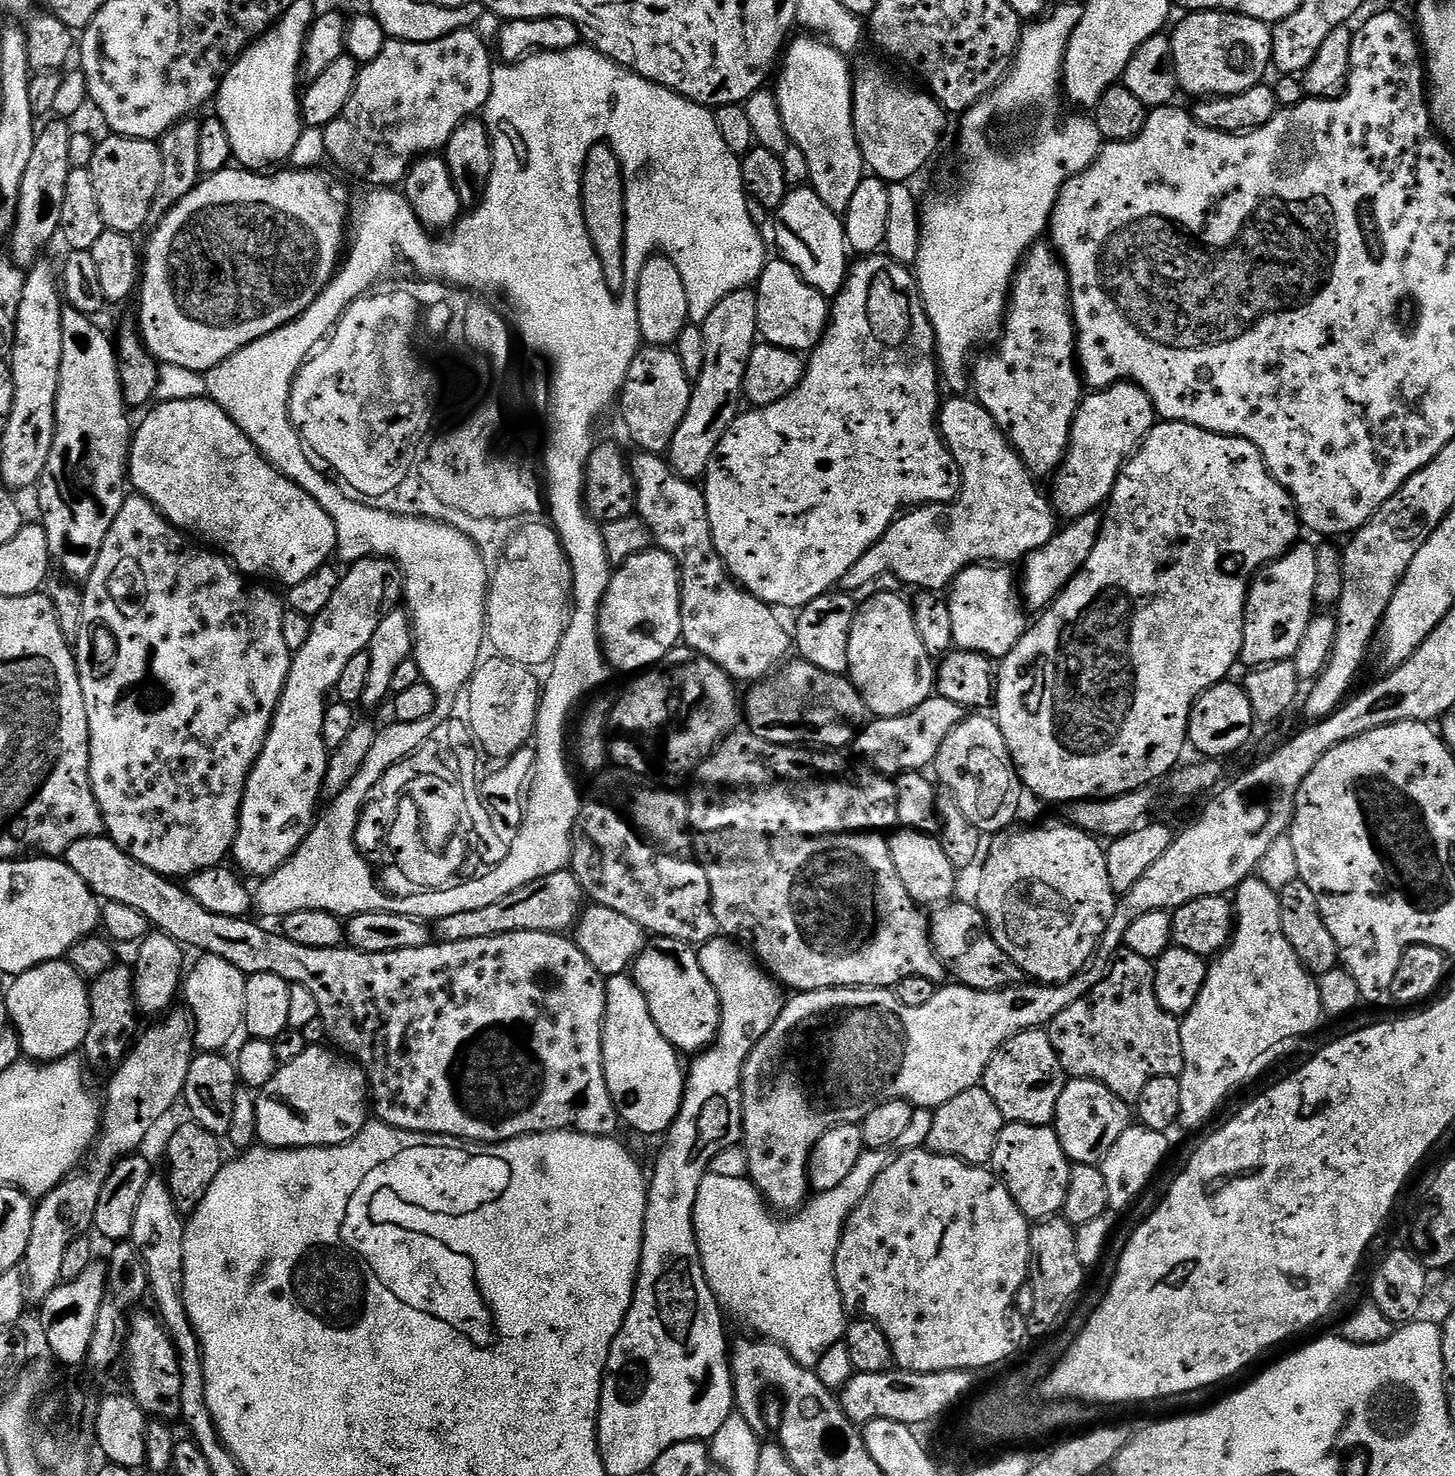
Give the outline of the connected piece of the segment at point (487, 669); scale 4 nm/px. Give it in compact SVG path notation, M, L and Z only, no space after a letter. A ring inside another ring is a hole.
M490 656L477 665L466 688L468 722L479 744L492 756L509 759L527 745L535 733L541 681L519 661Z

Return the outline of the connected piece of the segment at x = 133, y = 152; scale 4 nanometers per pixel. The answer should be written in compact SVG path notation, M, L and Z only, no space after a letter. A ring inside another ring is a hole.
M108 134L105 137L97 143L94 158L87 167L94 178L94 198L98 198L105 229L136 234L139 228L145 227L150 202L154 202L158 182L162 182L160 145L155 140L135 140L129 136Z

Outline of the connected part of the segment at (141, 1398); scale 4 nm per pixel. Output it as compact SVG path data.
M137 1311L131 1317L130 1331L126 1336L126 1348L128 1344L127 1391L136 1399L138 1406L142 1406L145 1416L165 1422L179 1421L182 1410L182 1370L176 1347L172 1337L168 1334L168 1329L151 1311L150 1313L139 1312Z

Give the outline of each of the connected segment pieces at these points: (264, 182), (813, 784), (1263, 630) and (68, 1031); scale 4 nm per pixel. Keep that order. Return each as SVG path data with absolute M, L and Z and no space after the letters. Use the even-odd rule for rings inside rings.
M229 166L222 169L221 172L213 172L205 175L197 184L194 190L190 190L190 194L186 194L186 198L182 198L182 202L178 202L178 206L171 208L164 219L161 220L160 225L151 233L152 237L148 240L148 253L145 251L142 256L142 275L138 280L138 297L140 296L140 320L138 319L138 331L140 337L144 340L144 344L148 348L148 353L157 360L160 364L173 364L174 366L186 366L186 370L194 370L195 372L206 374L214 366L218 366L226 358L230 358L238 350L242 350L250 342L254 342L258 338L262 338L266 334L270 334L274 330L278 330L282 325L290 323L292 320L298 319L301 314L307 310L311 304L320 296L320 291L328 285L329 281L336 274L338 265L342 260L342 253L346 248L346 217L350 212L350 204L344 201L343 192L335 188L322 173L316 172L320 170L313 170L312 168L296 168L292 172L276 172L273 176L264 176L268 174L261 174L256 170L245 170L240 166Z
M737 730L731 732L700 763L698 777L708 788L696 788L692 793L687 793L688 826L692 833L696 859L706 870L706 878L710 882L711 906L717 929L727 939L735 940L751 950L764 971L785 989L792 988L793 993L861 986L892 990L907 976L943 981L946 965L932 945L929 917L920 913L923 912L921 905L912 900L906 886L902 886L902 878L898 878L898 870L894 870L894 862L890 859L888 841L866 819L866 806L856 788L855 779L847 780L844 777L844 760L840 756L843 755L832 750L817 750L812 746L771 744L758 738L750 730Z
M1304 543L1293 544L1287 554L1261 568L1249 583L1240 651L1240 664L1249 669L1293 659L1302 642L1302 634L1306 634L1306 626L1310 626L1317 607L1314 581L1318 575L1318 554L1315 543Z
M61 958L40 964L15 977L8 988L6 1003L11 1027L20 1038L20 1051L29 1060L60 1060L83 1049L90 1006L89 985L76 968Z

